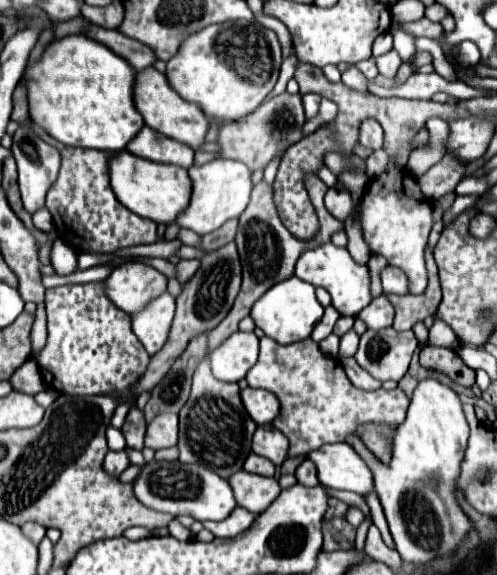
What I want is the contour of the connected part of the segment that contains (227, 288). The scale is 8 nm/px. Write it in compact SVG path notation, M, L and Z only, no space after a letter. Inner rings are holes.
M228 243L212 253L206 253L200 259L200 269L196 271L196 275L190 281L186 281L182 285L182 293L176 297L176 317L172 323L168 343L164 345L164 349L160 349L156 355L150 357L148 371L144 371L144 375L140 377L140 383L136 383L136 397L144 391L152 391L156 387L156 383L160 383L160 379L172 367L174 359L186 349L188 341L194 335L214 329L228 315L228 311L232 309L232 303L240 291L240 281L242 281L242 271L240 271L236 243Z

